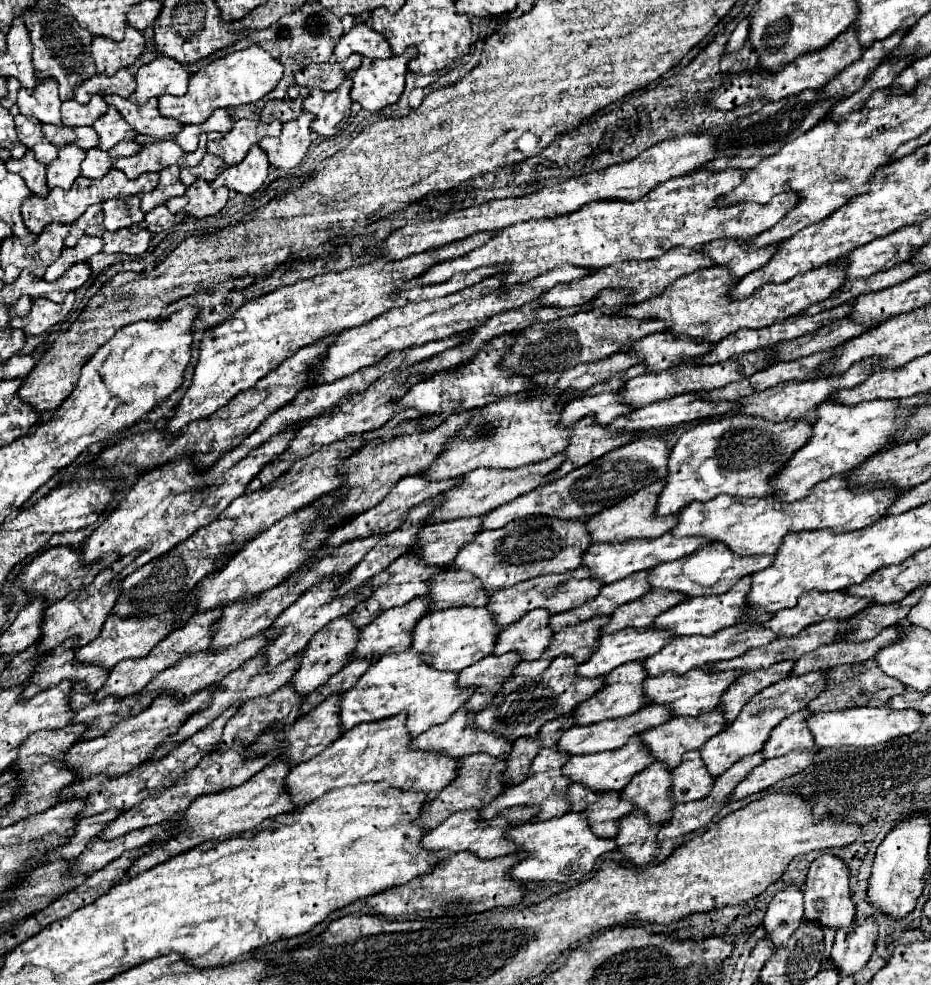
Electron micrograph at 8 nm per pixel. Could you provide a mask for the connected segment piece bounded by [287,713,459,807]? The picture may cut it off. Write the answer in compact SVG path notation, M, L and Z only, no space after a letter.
M403 713L375 723L359 723L355 729L343 733L323 753L295 765L287 775L287 791L297 807L303 807L329 789L341 785L357 785L363 781L383 779L389 785L405 791L415 789L427 795L435 795L439 789L449 785L451 777L455 777L455 765L459 765L459 759L447 757L447 753L423 753L419 749L411 749L411 741L413 737L407 733Z

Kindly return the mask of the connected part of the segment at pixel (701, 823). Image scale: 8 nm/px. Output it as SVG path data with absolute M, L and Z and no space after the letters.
M761 753L745 757L743 761L735 763L731 769L727 769L721 777L717 777L709 797L705 797L703 801L693 801L693 803L677 803L673 809L671 821L661 827L657 841L681 837L681 835L687 835L687 833L707 827L711 823L711 819L727 803L731 789L735 789L735 785L739 781L743 781L743 777L747 773L751 773L751 769L755 769L755 765L761 765L763 761L765 761L765 757Z

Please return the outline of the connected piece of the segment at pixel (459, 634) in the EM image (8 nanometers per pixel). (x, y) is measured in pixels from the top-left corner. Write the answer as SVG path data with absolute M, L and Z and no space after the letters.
M451 607L425 615L413 631L413 647L435 667L459 673L461 669L481 661L493 653L495 641L503 631L495 625L493 613L487 607Z

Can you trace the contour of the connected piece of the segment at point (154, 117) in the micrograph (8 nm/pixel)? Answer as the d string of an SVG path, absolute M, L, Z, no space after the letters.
M103 97L109 105L119 109L123 119L141 135L151 135L155 139L167 139L181 131L181 123L175 119L167 119L159 113L157 99L151 99L147 105L139 105L135 101L123 97Z

